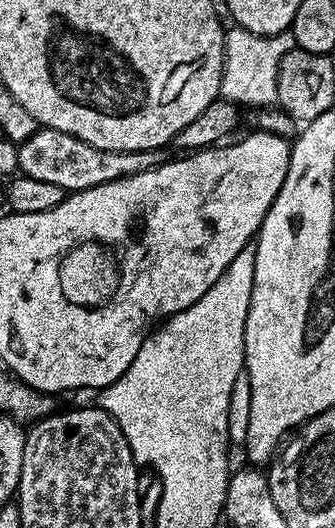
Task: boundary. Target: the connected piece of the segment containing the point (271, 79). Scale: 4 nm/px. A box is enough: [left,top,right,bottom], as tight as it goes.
[220,27,296,110]

